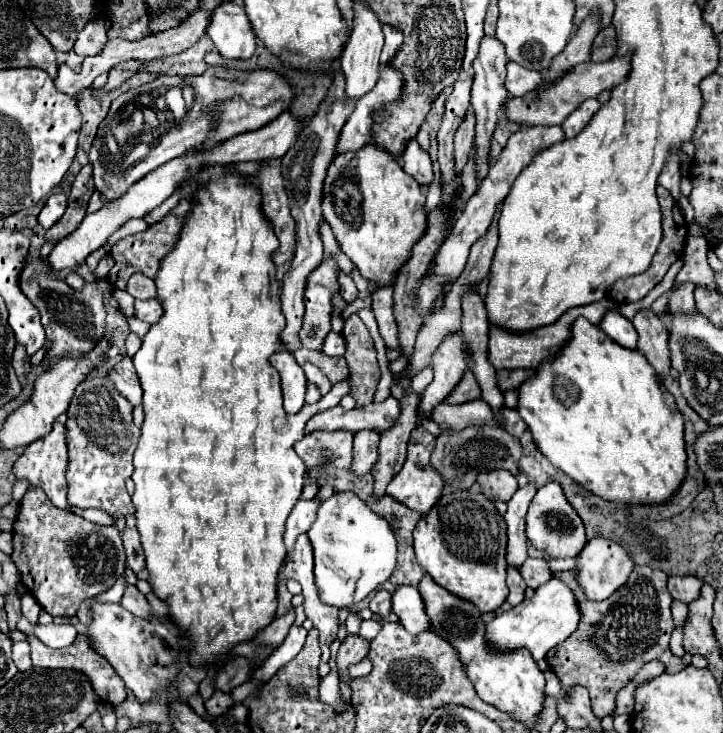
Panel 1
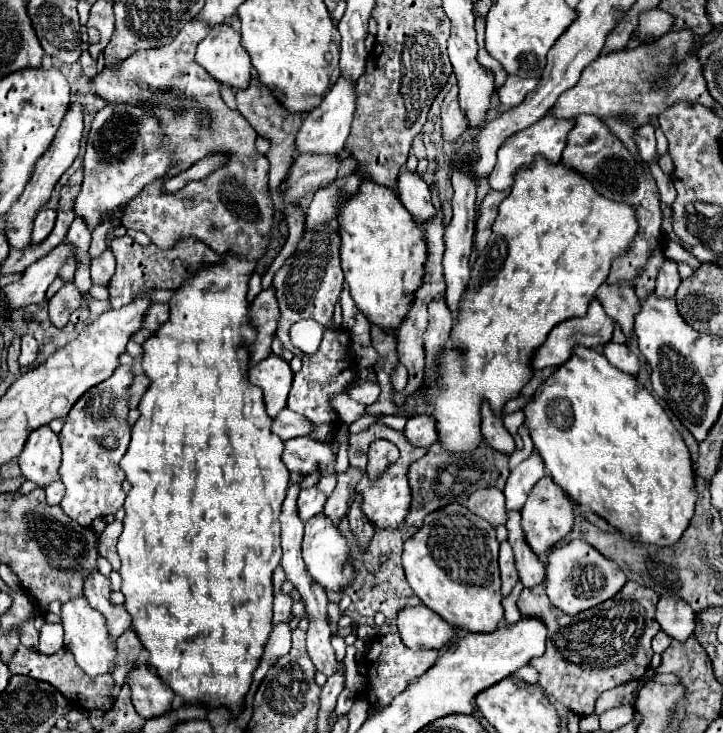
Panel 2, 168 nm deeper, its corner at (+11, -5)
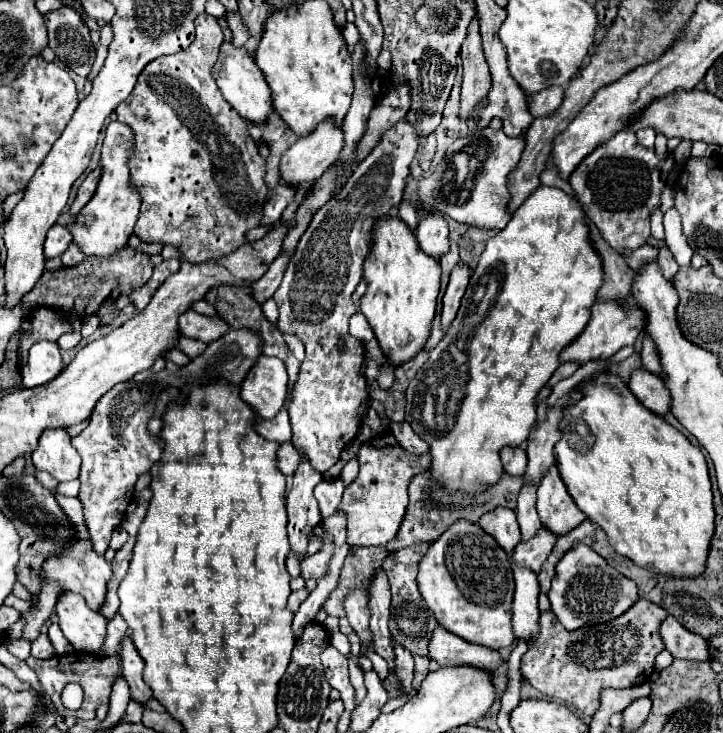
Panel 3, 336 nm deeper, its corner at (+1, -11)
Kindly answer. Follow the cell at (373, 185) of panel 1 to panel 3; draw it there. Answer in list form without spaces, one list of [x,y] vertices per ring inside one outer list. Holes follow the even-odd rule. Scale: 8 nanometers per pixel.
[[[437,212],[419,216],[415,234],[397,216],[389,216],[387,220],[379,220],[379,224],[375,224],[371,254],[367,254],[367,264],[363,264],[363,280],[367,282],[367,292],[361,298],[361,312],[369,320],[379,346],[387,354],[387,360],[395,366],[411,360],[425,346],[431,334],[441,280],[441,266],[435,258],[443,256],[447,250],[449,226],[445,216],[439,216]]]

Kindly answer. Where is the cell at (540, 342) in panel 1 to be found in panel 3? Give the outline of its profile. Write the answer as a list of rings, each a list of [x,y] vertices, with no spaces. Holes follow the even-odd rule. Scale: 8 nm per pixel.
[[[597,302],[593,306],[593,314],[591,314],[591,320],[589,320],[587,328],[571,344],[567,344],[561,350],[559,360],[561,362],[585,364],[589,360],[611,358],[623,346],[631,346],[637,340],[643,326],[645,326],[645,316],[643,316],[643,312],[639,308],[623,308],[617,302]]]

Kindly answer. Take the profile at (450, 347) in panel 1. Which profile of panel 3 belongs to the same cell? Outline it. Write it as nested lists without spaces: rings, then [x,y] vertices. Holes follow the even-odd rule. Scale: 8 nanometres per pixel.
[[[457,264],[451,272],[451,280],[449,280],[449,286],[445,290],[445,296],[443,296],[443,310],[441,310],[441,328],[447,330],[451,326],[451,322],[455,320],[457,312],[459,312],[459,304],[461,304],[461,298],[465,294],[465,288],[469,284],[469,266],[467,264]]]

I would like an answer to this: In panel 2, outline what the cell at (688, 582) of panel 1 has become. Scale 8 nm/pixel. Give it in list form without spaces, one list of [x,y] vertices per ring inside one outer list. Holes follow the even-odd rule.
[[[661,598],[657,604],[655,620],[661,630],[679,642],[685,642],[695,630],[695,614],[685,606],[685,602],[677,602],[677,598]]]

